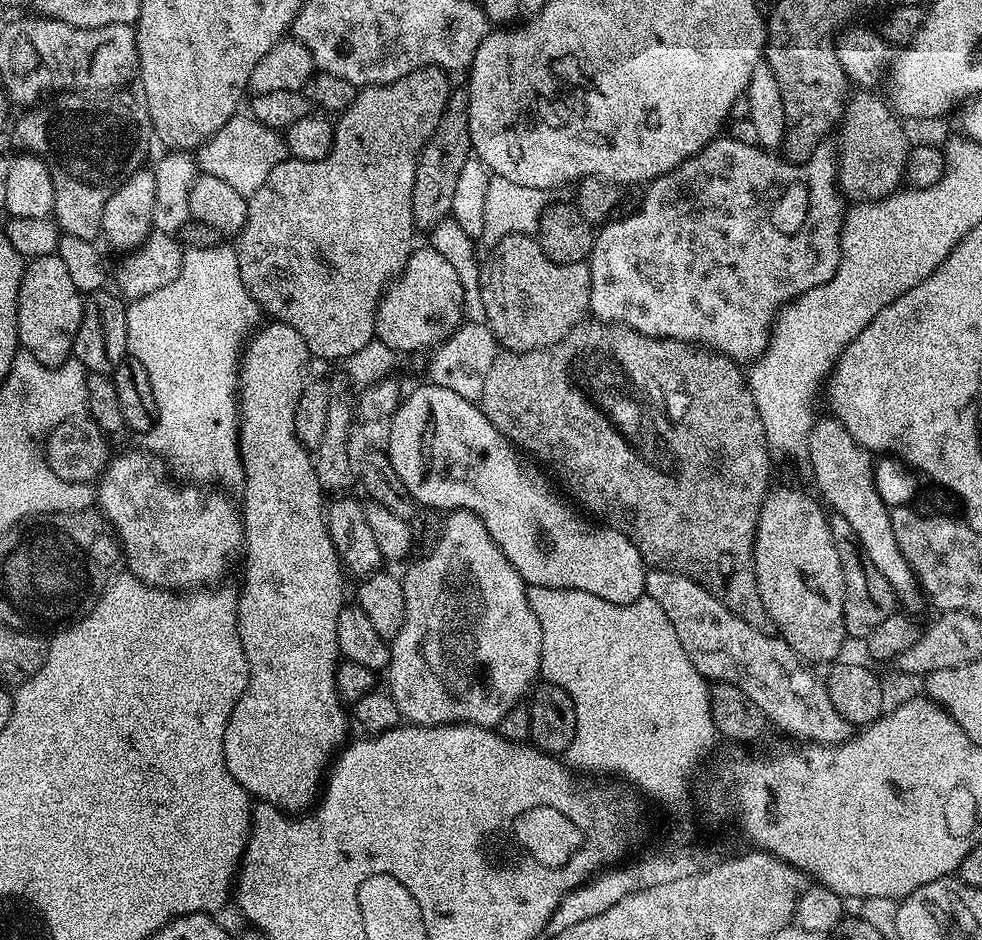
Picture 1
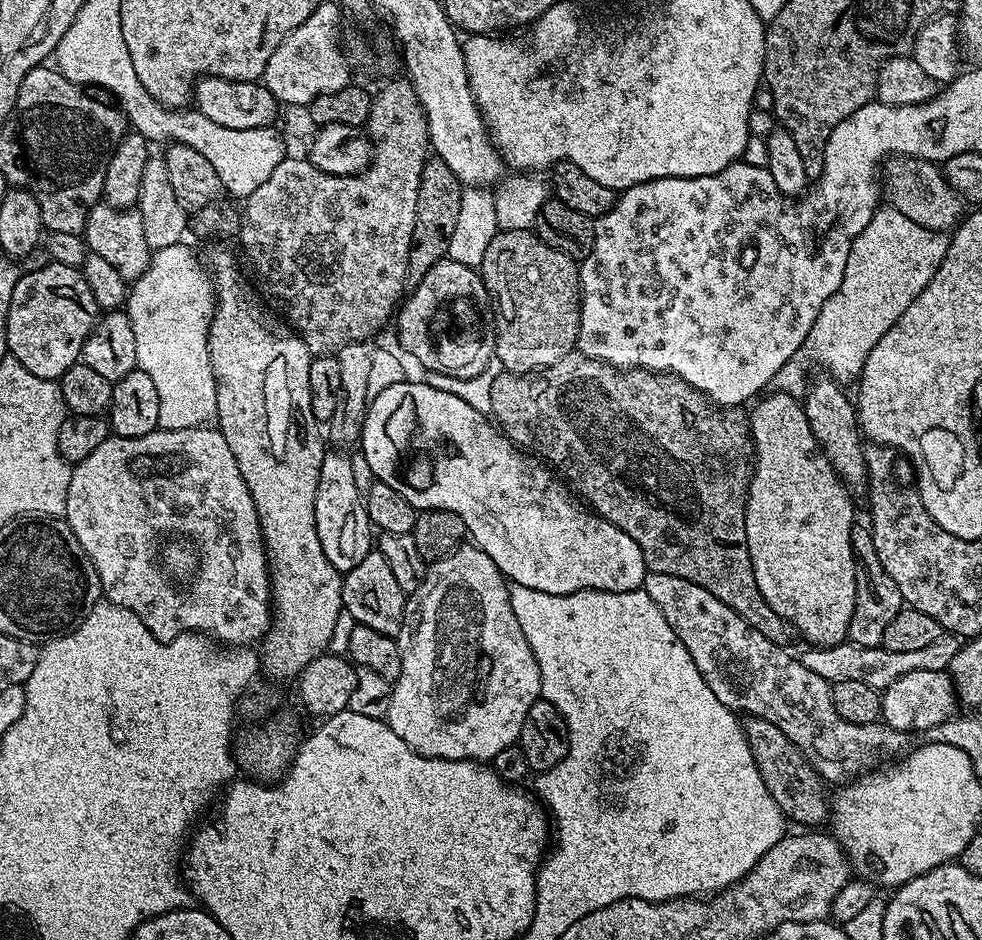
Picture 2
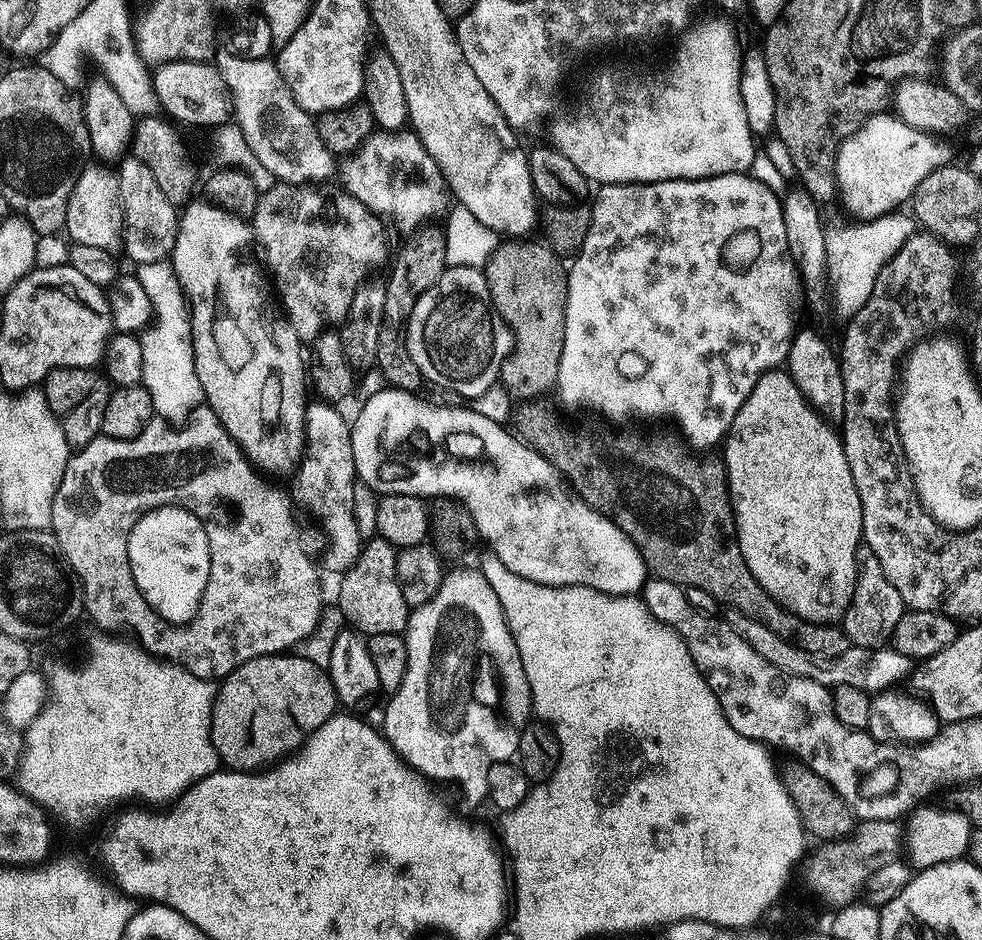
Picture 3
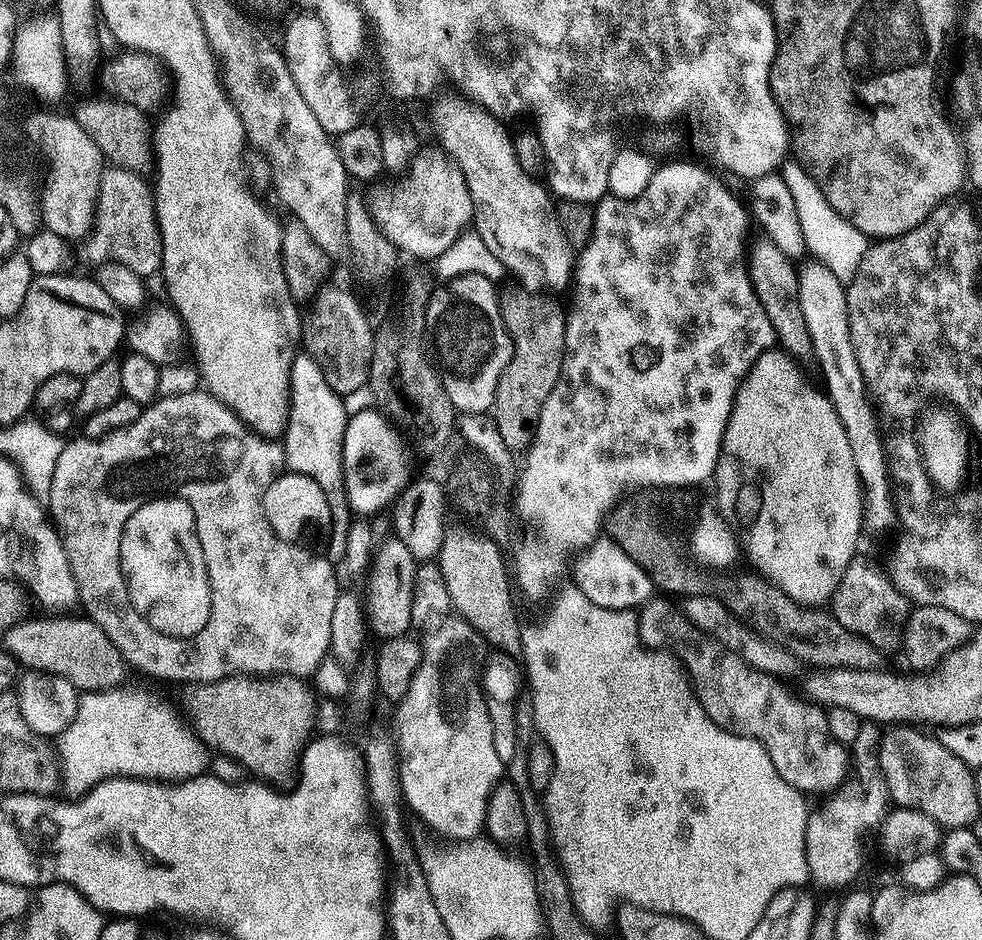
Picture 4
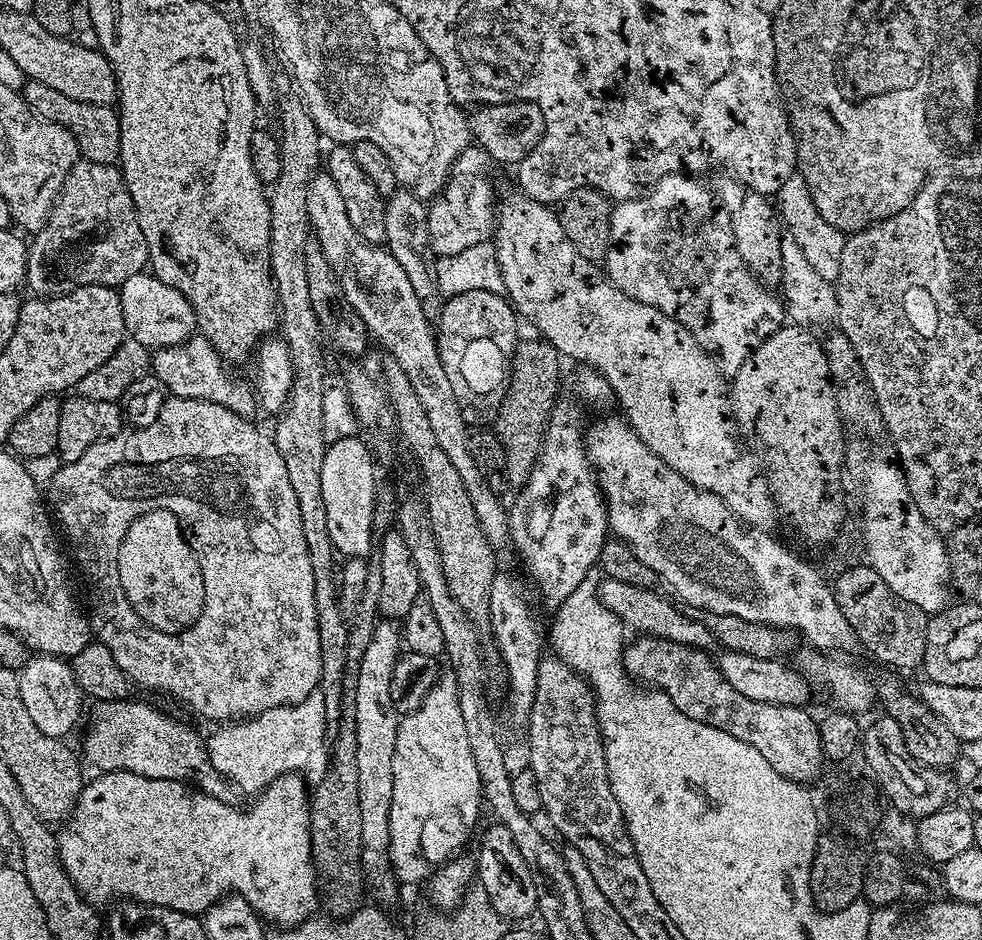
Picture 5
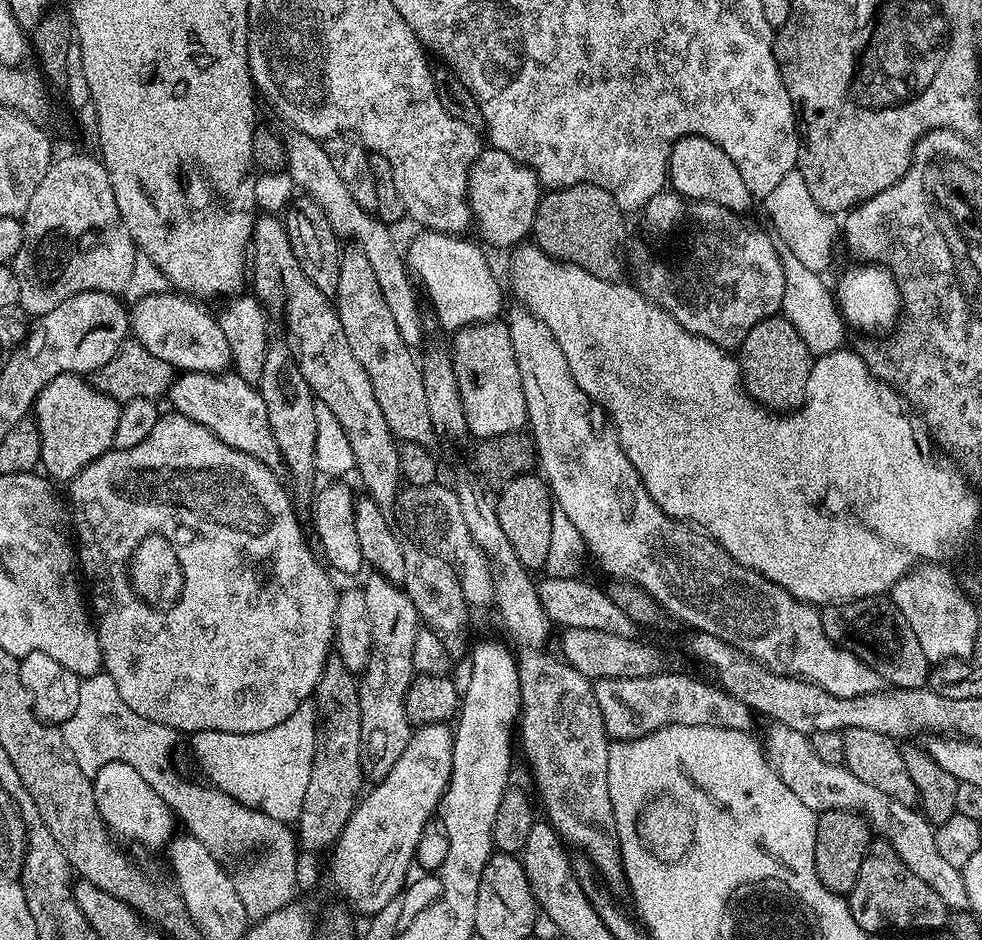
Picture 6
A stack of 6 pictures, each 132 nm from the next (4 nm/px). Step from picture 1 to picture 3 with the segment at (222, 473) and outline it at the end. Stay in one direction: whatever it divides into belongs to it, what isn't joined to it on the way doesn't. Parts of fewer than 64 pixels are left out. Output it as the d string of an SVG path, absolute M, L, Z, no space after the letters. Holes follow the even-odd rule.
M159 260L139 265L134 275L150 294L154 323L140 336L142 346L142 387L150 394L153 413L169 422L183 421L204 400L202 382L194 370L192 322L188 301L180 291L171 263Z

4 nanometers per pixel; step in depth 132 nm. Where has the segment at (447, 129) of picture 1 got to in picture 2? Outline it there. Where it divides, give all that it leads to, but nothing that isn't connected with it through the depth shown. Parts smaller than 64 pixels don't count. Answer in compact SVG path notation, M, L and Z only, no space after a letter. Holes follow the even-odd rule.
M439 158L429 159L422 170L422 178L418 186L418 210L414 218L414 234L410 242L408 255L407 279L411 283L421 280L439 260L448 255L450 237L454 234L454 225L458 223L458 210L462 207L464 188L460 180Z

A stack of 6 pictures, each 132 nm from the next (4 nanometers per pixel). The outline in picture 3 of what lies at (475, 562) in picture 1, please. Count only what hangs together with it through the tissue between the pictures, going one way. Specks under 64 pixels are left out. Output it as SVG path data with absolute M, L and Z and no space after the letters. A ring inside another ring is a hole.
M479 567L445 571L438 594L434 594L430 602L409 611L408 627L402 635L408 651L406 678L402 678L402 686L398 686L398 690L387 697L382 727L384 739L400 759L420 776L429 781L445 780L448 784L460 784L461 790L468 796L487 797L486 774L490 766L503 760L512 760L517 755L520 733L515 727L500 728L495 710L484 704L483 698L476 693L476 684L472 681L476 676L476 667L488 668L491 664L496 667L508 691L508 712L514 719L523 721L523 716L532 712L532 695L522 670L522 658L508 629L498 594L490 590L490 582L486 582Z

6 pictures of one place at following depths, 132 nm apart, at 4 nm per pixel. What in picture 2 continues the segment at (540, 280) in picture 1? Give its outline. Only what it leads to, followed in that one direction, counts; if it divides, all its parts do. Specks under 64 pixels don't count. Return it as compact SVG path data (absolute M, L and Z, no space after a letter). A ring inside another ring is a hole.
M508 229L497 231L491 239L478 271L493 301L495 357L507 373L531 375L561 361L577 347L580 332L580 271L577 261L554 250L535 231Z

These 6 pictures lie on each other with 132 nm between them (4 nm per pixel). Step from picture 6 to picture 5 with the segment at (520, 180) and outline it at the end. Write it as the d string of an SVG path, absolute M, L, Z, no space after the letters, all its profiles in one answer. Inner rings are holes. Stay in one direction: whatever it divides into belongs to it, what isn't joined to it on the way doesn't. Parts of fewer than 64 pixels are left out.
M479 146L464 149L448 173L443 192L427 205L429 242L437 257L462 254L470 246L487 244L494 236L494 200L492 180L488 177L490 161L486 150Z

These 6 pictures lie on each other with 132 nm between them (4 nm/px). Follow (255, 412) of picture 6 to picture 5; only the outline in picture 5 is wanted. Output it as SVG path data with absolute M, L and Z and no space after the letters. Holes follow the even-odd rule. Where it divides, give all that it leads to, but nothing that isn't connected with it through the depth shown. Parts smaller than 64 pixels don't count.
M199 334L193 335L192 339L184 344L155 349L150 356L151 375L162 382L165 393L191 400L209 400L218 406L234 410L234 414L239 416L255 417L258 400L249 381L235 380L228 371L229 365L217 354L214 346L210 346L208 339Z

